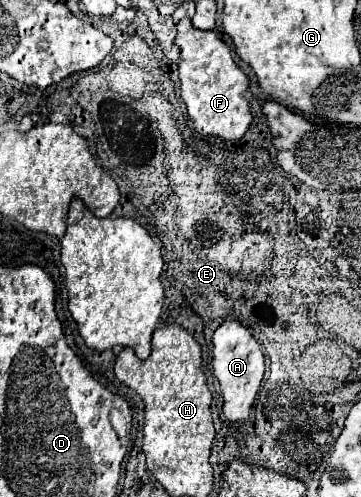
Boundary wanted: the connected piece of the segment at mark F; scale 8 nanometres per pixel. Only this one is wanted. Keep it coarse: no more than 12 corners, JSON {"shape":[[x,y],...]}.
{"shape":[[178,23],[180,97],[202,135],[240,141],[250,79],[214,31]]}

